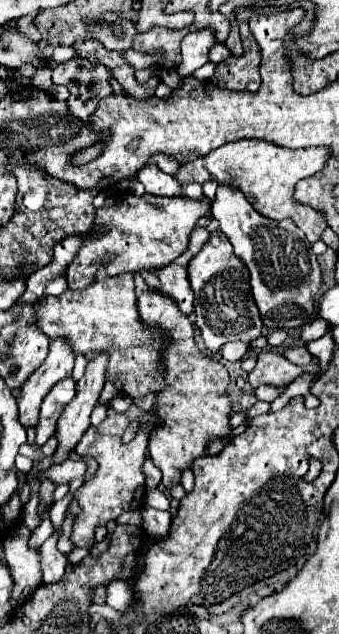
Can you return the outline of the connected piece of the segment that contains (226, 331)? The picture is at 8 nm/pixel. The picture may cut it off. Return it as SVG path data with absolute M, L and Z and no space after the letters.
M221 231L211 233L209 241L201 247L201 251L189 261L187 277L195 299L199 301L199 319L205 321L205 347L211 353L217 353L219 347L227 341L253 341L261 335L263 321L259 317L259 309L249 291L249 273L233 255L231 243L223 237Z

